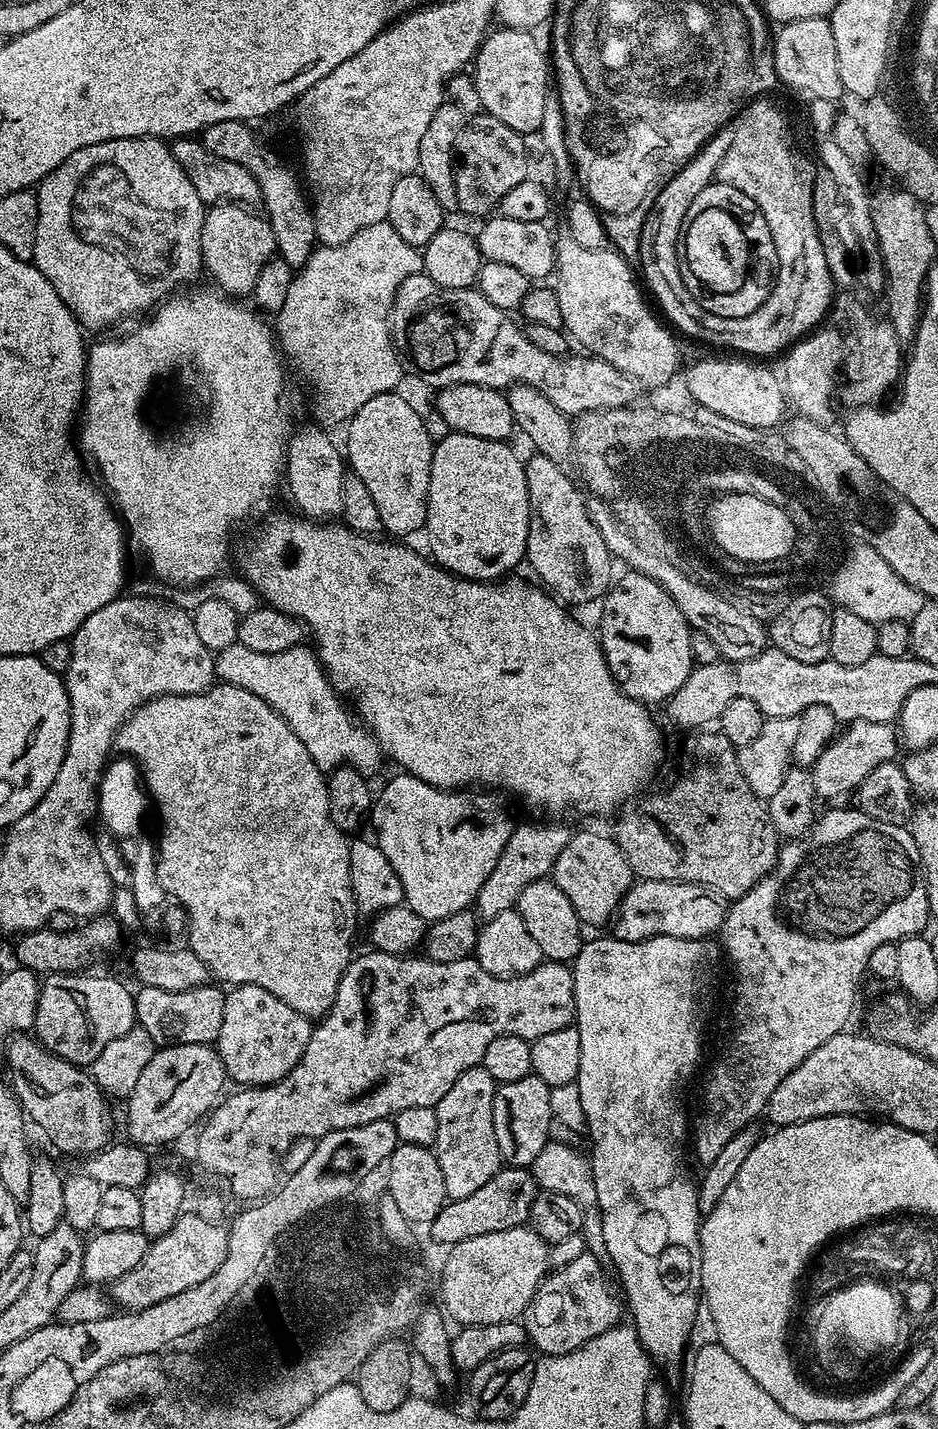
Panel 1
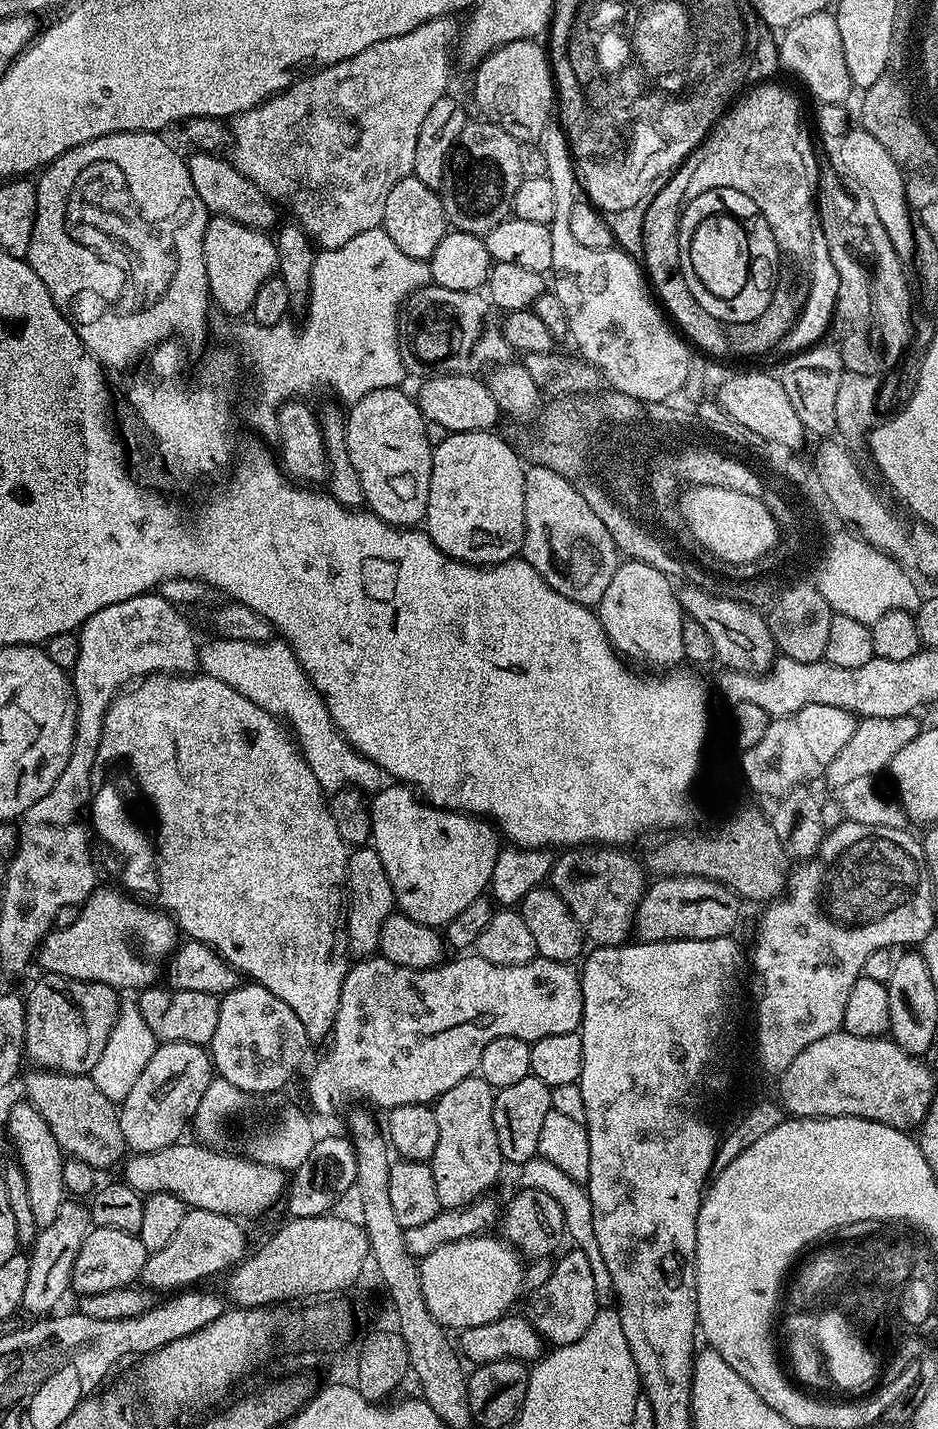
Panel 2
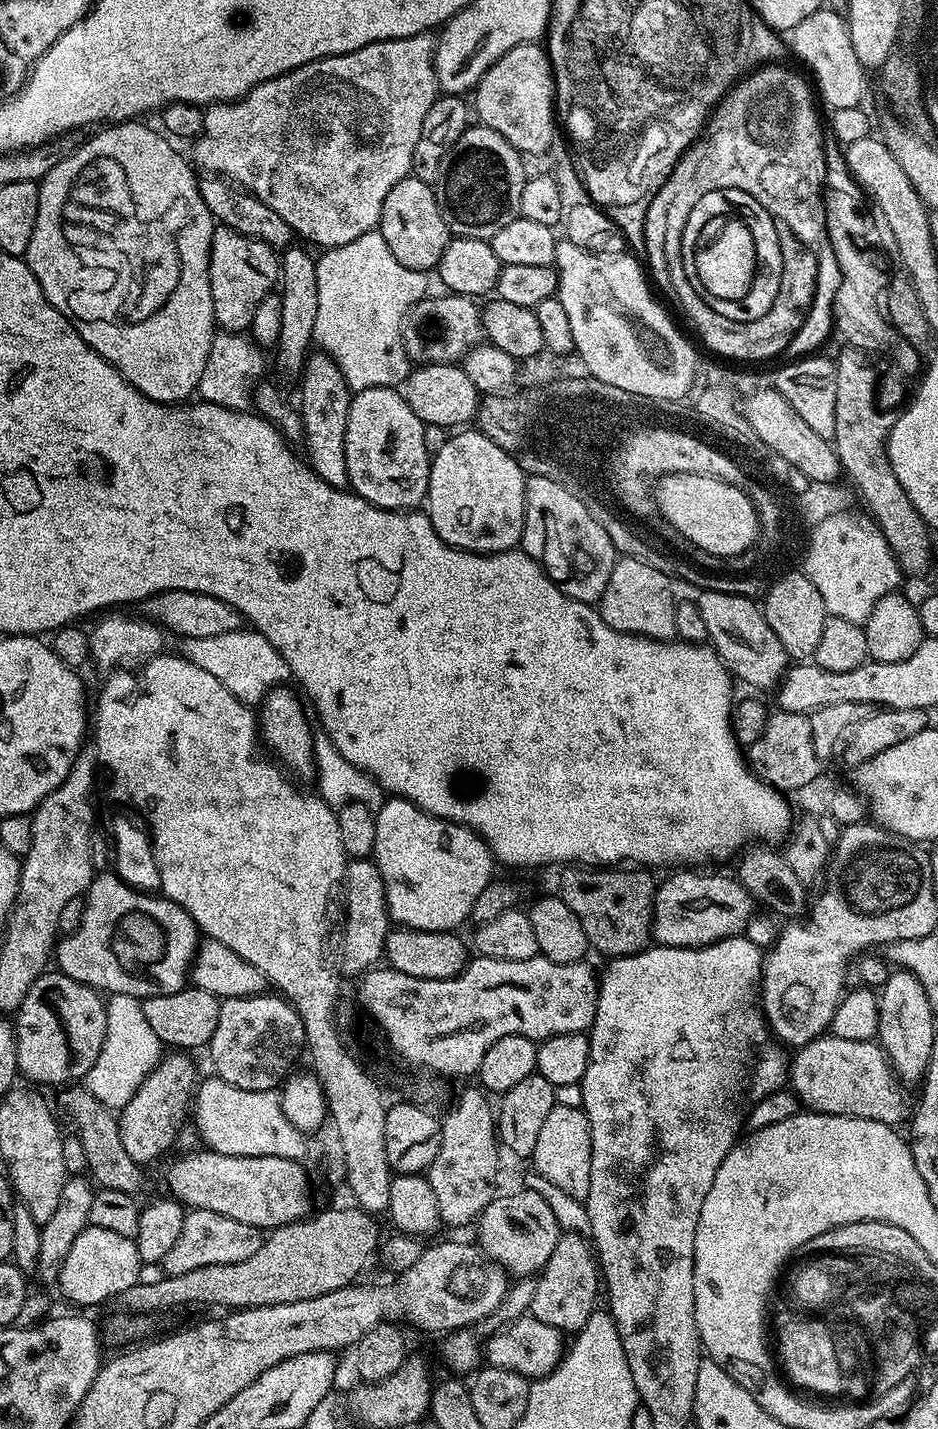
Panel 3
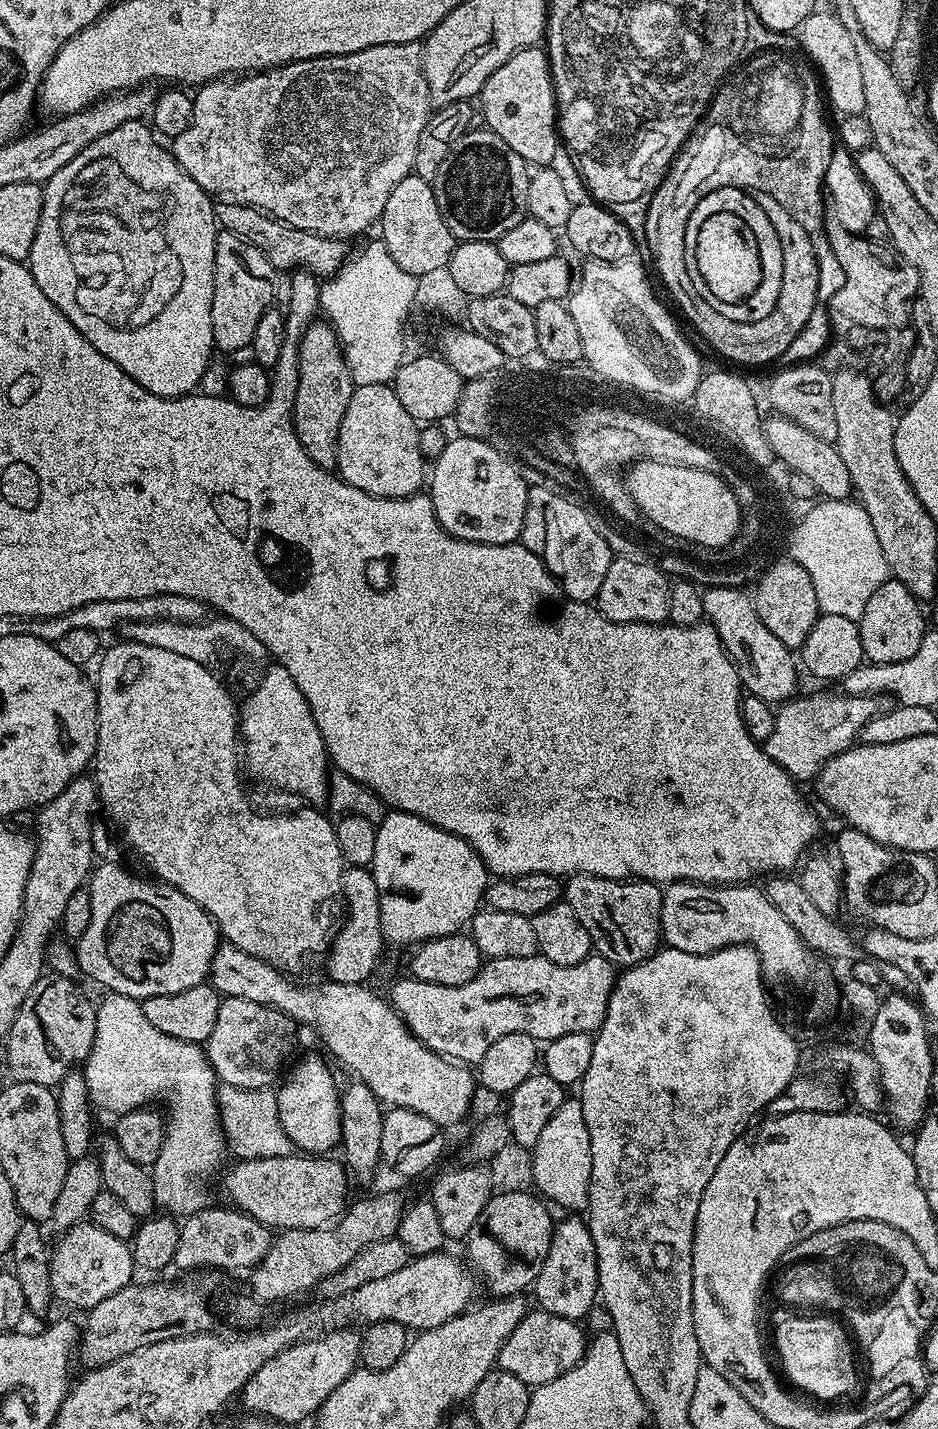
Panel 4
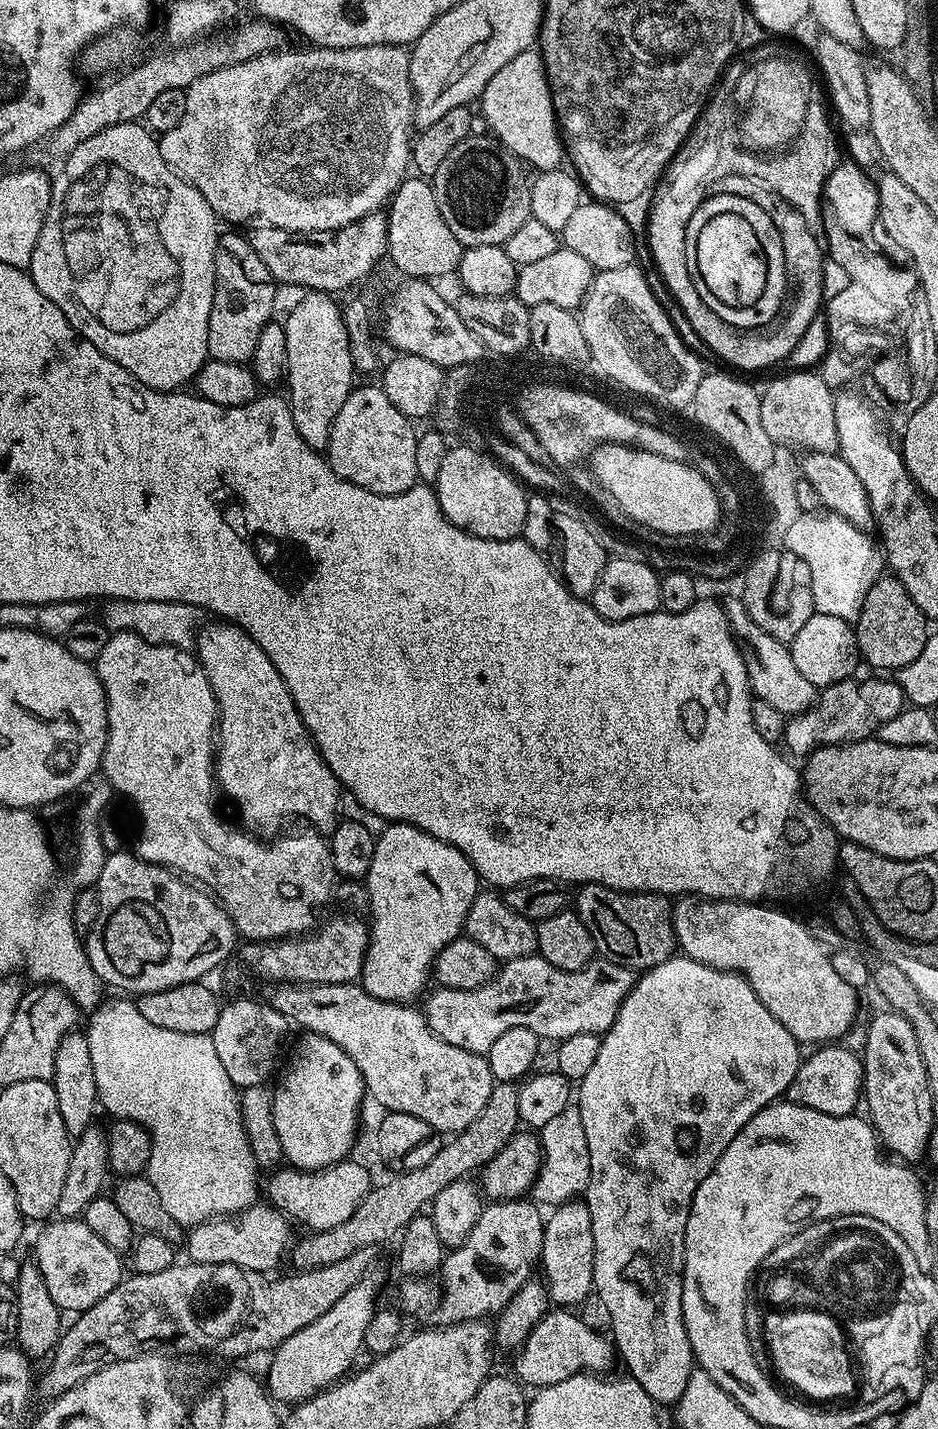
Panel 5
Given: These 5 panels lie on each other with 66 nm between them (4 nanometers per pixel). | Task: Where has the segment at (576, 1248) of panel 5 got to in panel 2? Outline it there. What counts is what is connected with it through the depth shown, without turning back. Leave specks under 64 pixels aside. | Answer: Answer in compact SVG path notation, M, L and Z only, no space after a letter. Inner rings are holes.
M577 1250L566 1252L559 1257L560 1261L557 1259L553 1263L550 1278L546 1278L546 1286L539 1288L531 1297L532 1305L526 1311L526 1318L534 1330L538 1330L541 1338L547 1343L549 1340L552 1346L578 1342L578 1338L590 1330L596 1313L601 1309L595 1298L594 1279L586 1254Z

